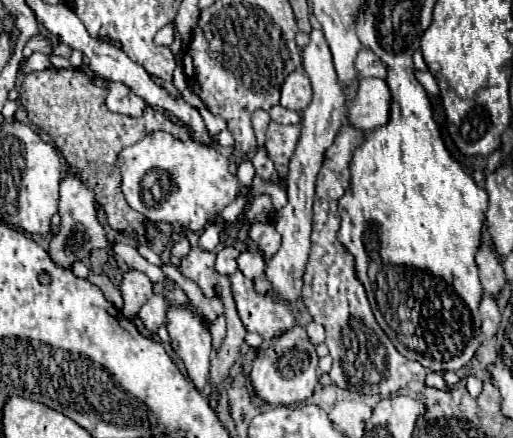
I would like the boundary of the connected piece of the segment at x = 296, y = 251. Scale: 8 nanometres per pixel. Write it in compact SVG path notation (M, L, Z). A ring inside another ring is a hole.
M314 16L310 18L312 22L312 32L310 32L310 42L302 48L302 64L304 70L312 82L312 92L314 98L310 102L310 106L304 110L304 118L302 118L302 136L296 148L294 158L290 160L290 172L288 172L288 204L276 212L274 224L276 230L282 234L282 246L280 250L266 262L266 278L272 286L272 292L276 298L286 300L290 304L294 304L300 298L302 292L302 276L306 270L306 262L308 262L308 254L310 254L310 226L312 226L312 202L314 202L314 186L316 186L316 176L320 170L320 164L324 160L324 152L328 146L332 146L338 130L342 128L344 122L344 104L346 104L346 96L338 84L336 78L336 70L332 64L332 54L330 48L324 40L324 34L318 26L318 22L314 20Z

